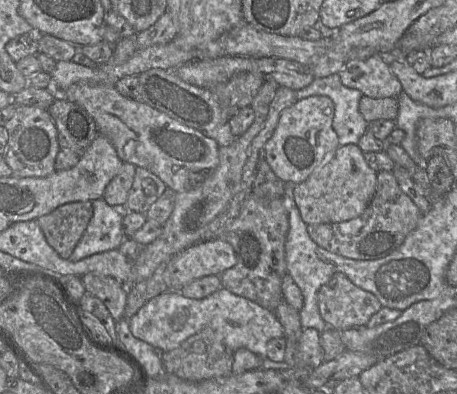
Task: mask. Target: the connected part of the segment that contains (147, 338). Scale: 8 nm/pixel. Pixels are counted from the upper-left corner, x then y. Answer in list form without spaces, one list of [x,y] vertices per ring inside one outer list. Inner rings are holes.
[[[222,287],[202,299],[185,297],[181,291],[168,290],[150,299],[129,319],[132,335],[159,352],[178,348],[187,338],[206,327],[212,328],[233,352],[246,348],[261,358],[266,357],[267,342],[272,338],[283,338],[284,329],[274,312],[257,303],[233,294]]]

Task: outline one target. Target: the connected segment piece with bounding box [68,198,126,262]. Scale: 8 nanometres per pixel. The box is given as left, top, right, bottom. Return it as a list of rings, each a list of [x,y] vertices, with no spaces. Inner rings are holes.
[[[104,198],[93,200],[92,206],[93,216],[73,253],[68,258],[73,262],[93,254],[118,249],[126,238],[122,229],[123,213],[120,210],[110,206]]]

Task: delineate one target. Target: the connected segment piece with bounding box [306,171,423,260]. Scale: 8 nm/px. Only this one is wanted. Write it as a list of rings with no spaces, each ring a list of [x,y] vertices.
[[[390,171],[377,172],[377,184],[373,198],[365,211],[351,220],[337,223],[307,224],[306,228],[310,238],[325,250],[357,260],[376,260],[394,252],[405,240],[407,235],[413,231],[422,212],[415,203],[400,188],[395,176]]]

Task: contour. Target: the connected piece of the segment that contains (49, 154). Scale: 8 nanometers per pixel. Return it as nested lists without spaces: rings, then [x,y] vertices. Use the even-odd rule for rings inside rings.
[[[16,105],[14,114],[5,123],[8,140],[4,160],[15,177],[46,177],[55,169],[56,156],[61,149],[57,128],[47,109],[35,106]]]

